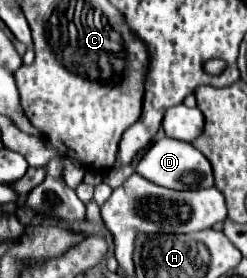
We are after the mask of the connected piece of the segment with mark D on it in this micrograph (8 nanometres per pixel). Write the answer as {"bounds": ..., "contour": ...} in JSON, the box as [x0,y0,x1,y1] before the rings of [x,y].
{"bounds":[137,136,213,190],"contour":[[[167,136],[151,144],[151,148],[145,152],[141,162],[137,164],[137,172],[143,178],[147,178],[149,182],[155,182],[159,186],[173,188],[173,190],[195,190],[195,188],[213,186],[213,168],[209,164],[209,160],[189,142],[173,140]]]}

